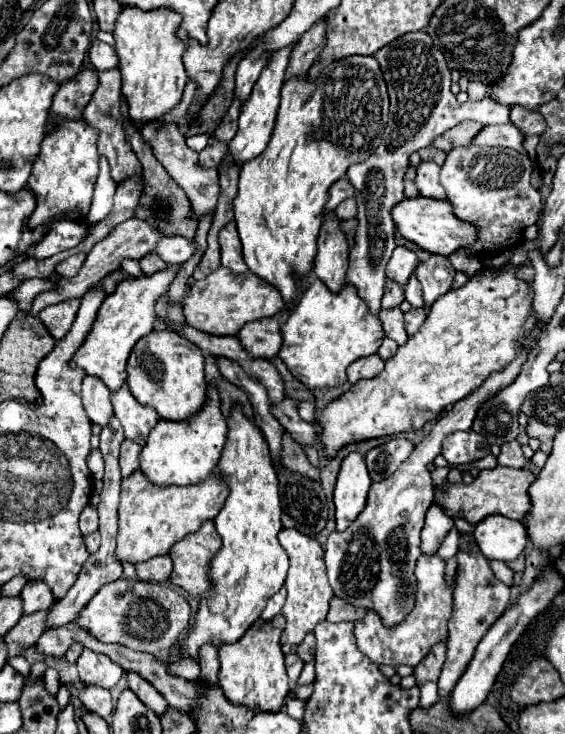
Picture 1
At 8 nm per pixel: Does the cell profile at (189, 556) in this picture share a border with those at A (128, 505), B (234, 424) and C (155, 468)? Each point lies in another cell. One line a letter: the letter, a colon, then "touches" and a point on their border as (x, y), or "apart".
A: touches (189, 533)
B: touches (215, 555)
C: apart

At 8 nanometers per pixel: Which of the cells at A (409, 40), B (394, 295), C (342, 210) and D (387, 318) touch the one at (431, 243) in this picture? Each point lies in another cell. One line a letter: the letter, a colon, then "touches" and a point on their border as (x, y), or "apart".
A: touches (392, 216)
B: apart
C: apart
D: apart

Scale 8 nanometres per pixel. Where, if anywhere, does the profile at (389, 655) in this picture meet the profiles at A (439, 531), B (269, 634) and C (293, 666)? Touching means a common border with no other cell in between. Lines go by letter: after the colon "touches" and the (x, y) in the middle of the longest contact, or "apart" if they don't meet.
A: touches (429, 554)
B: apart
C: apart

